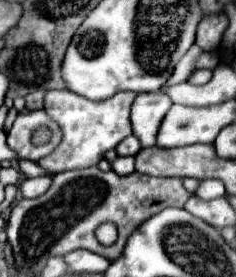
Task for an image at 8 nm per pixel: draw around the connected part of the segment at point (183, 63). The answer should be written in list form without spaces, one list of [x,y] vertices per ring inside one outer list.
[[[193,44],[193,46],[189,48],[189,52],[183,56],[183,60],[179,60],[179,64],[177,64],[173,76],[169,78],[167,86],[171,86],[171,84],[179,84],[179,82],[185,82],[185,80],[193,74],[193,70],[195,70],[193,64],[195,64],[195,58],[199,56],[199,52],[201,52],[201,48],[199,48],[197,44]]]

